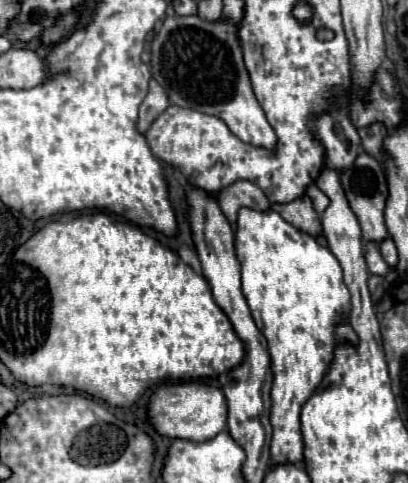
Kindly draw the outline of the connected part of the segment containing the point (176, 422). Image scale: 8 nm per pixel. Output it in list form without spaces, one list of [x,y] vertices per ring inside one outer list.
[[[183,382],[183,384],[163,384],[159,386],[149,404],[147,404],[147,416],[151,426],[167,438],[181,438],[181,440],[193,440],[203,442],[213,436],[217,436],[227,422],[227,404],[225,396],[219,388],[199,384],[199,382]]]

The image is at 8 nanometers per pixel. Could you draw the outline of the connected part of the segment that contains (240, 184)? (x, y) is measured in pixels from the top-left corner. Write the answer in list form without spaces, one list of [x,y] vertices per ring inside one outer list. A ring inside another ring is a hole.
[[[237,180],[229,188],[223,188],[221,192],[217,192],[217,202],[233,228],[235,228],[239,208],[247,206],[253,210],[269,210],[267,196],[259,186],[255,186],[249,180]]]

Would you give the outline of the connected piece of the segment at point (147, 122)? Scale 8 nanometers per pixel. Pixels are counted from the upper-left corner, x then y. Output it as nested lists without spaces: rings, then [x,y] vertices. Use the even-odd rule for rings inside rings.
[[[151,80],[149,84],[149,92],[145,96],[145,100],[141,102],[139,106],[139,116],[137,116],[137,130],[141,134],[147,132],[147,128],[151,126],[151,122],[169,106],[169,98],[165,94],[165,90],[155,82]]]

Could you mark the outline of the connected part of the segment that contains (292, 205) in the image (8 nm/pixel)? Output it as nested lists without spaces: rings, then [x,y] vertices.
[[[303,194],[297,200],[291,200],[287,204],[273,202],[271,208],[275,212],[281,212],[281,216],[285,216],[285,220],[289,220],[295,228],[301,228],[303,232],[309,232],[311,236],[321,234],[319,214],[313,210],[313,204],[311,204],[311,200],[309,200],[307,194]]]

